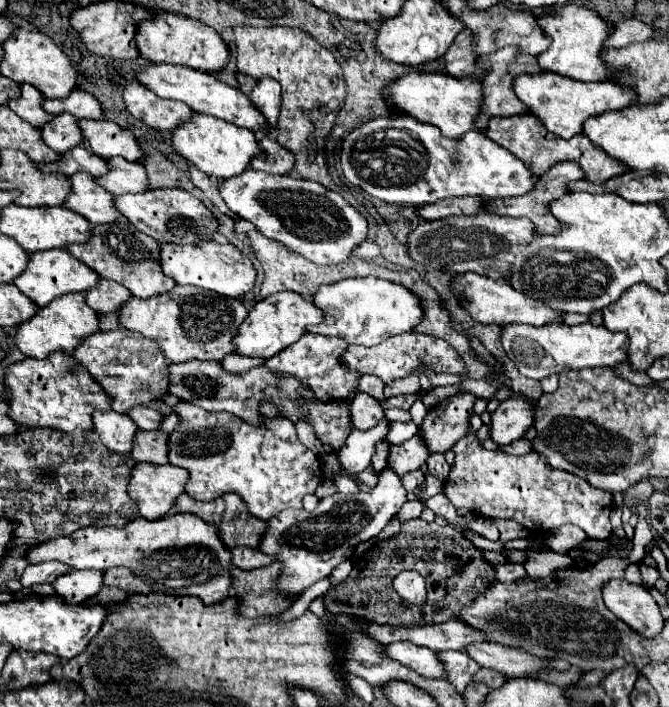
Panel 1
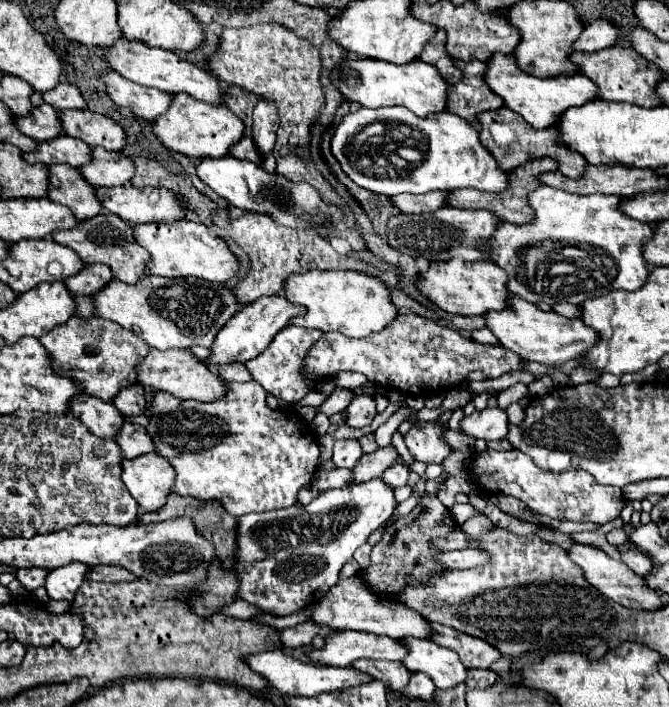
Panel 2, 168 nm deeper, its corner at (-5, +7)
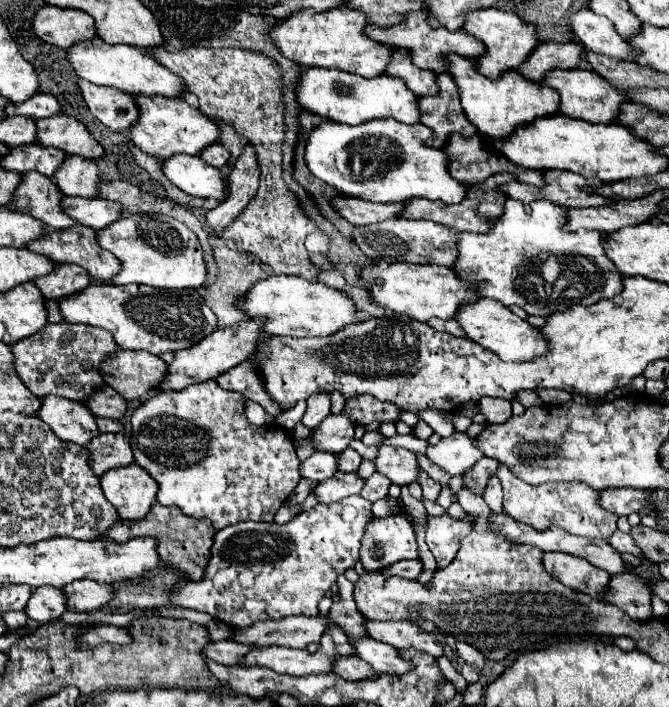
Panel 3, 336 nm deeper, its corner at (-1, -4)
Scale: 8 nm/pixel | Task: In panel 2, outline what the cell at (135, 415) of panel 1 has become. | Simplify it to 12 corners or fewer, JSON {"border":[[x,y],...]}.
{"border":[[140,385],[122,389],[112,403],[122,415],[136,417],[148,407]]}

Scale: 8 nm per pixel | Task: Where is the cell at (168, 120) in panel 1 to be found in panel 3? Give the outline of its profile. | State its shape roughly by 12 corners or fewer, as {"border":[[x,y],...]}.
{"border":[[78,80],[88,110],[110,130],[138,120],[130,94]]}

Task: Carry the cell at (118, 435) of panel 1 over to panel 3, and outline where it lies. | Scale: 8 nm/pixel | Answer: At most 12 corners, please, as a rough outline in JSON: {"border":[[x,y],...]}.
{"border":[[44,396],[36,416],[60,440],[86,446],[98,428],[76,400]]}

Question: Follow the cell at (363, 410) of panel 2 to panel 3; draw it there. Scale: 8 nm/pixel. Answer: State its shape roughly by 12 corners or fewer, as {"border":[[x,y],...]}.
{"border":[[346,414],[326,416],[310,434],[312,448],[340,454],[354,438]]}

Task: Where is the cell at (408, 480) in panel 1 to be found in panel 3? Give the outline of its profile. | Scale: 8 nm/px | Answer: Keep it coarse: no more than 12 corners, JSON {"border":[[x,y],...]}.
{"border":[[374,472],[360,492],[376,502],[388,496],[390,480]]}

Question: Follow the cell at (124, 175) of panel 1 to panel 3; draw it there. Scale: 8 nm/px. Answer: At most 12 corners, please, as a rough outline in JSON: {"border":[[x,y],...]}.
{"border":[[66,156],[52,176],[64,196],[98,196],[98,166]]}

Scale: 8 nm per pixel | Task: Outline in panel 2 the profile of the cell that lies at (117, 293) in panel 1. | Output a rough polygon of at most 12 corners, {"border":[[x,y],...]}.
{"border":[[86,265],[64,283],[74,295],[96,295],[114,277],[110,267]]}

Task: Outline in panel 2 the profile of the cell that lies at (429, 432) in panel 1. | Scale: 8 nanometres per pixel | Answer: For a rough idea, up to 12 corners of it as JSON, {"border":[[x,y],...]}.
{"border":[[416,421],[404,435],[422,463],[442,463],[452,451],[446,425]]}

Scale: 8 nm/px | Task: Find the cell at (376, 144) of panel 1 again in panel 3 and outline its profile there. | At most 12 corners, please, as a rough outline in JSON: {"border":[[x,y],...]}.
{"border":[[322,122],[308,170],[370,202],[458,204],[430,128]]}

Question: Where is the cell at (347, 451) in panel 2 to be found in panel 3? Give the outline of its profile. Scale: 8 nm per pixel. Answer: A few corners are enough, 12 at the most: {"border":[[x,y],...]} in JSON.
{"border":[[314,452],[302,478],[322,482],[336,472],[336,456]]}

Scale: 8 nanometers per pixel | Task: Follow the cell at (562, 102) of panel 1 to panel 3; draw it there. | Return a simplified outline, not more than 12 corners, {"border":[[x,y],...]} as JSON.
{"border":[[446,56],[464,116],[504,138],[558,112],[558,92]]}

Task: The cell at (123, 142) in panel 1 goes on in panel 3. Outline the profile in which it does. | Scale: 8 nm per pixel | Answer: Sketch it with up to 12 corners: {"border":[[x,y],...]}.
{"border":[[58,114],[36,120],[36,142],[96,160],[104,154],[86,126]]}

